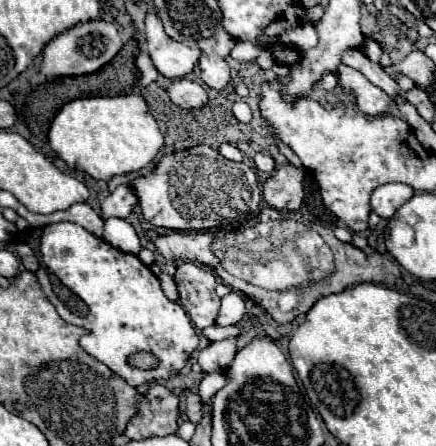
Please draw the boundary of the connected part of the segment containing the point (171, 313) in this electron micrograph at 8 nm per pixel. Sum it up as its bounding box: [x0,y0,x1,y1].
[36,223,198,387]

